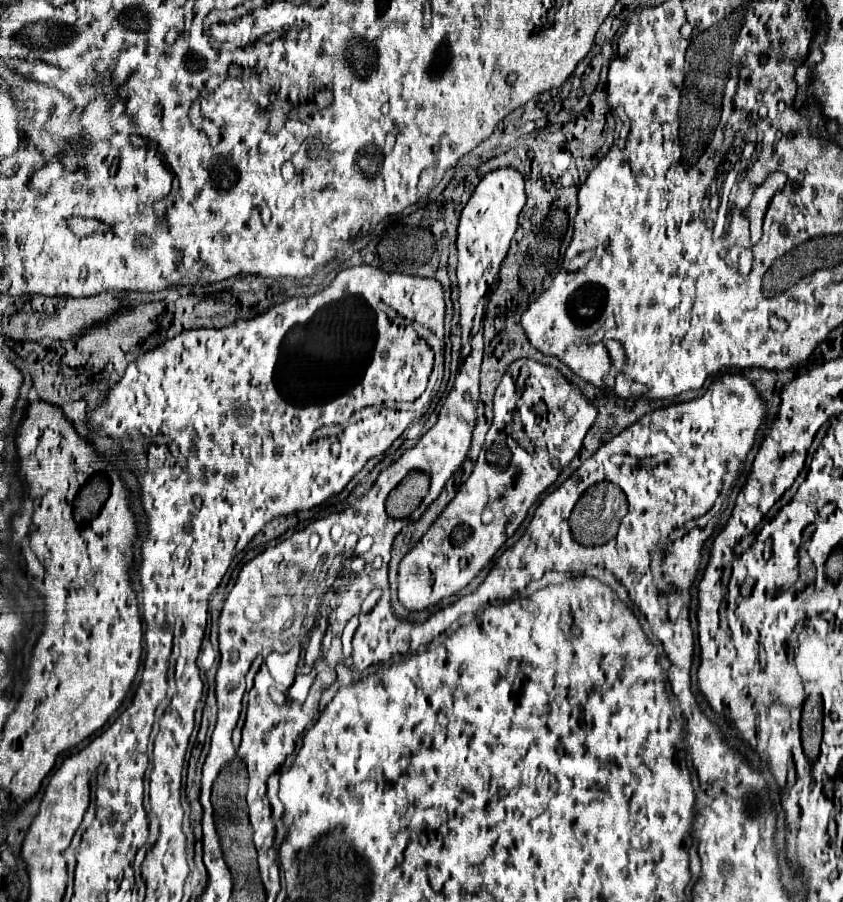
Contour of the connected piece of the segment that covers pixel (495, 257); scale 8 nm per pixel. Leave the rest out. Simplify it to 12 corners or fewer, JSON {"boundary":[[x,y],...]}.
{"boundary":[[499,168],[461,212],[459,324],[499,282],[525,206],[523,176]]}

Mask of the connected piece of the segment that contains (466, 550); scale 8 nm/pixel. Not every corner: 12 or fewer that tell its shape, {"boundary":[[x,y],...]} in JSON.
{"boundary":[[527,358],[471,476],[399,564],[423,610],[465,588],[579,454],[597,408]]}

